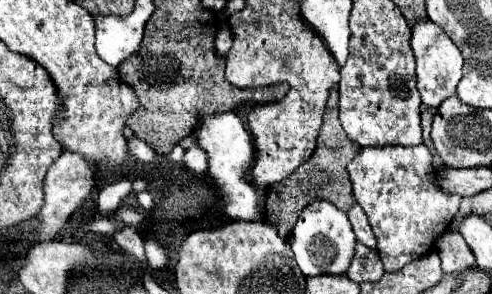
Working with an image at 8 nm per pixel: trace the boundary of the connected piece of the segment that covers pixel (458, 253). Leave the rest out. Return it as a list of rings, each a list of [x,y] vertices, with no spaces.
[[[444,232],[438,242],[438,256],[442,260],[442,270],[444,274],[454,274],[460,276],[464,270],[476,268],[476,258],[470,250],[470,246],[464,242],[464,238],[458,232]]]

